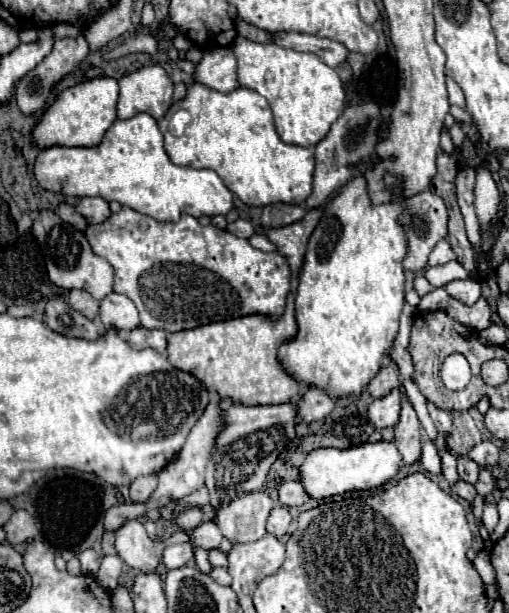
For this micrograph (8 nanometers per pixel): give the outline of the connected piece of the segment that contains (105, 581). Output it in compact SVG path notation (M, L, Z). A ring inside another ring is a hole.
M102 556L100 568L94 574L94 580L98 586L102 586L106 592L112 592L120 584L120 574L122 574L122 560L118 556Z

